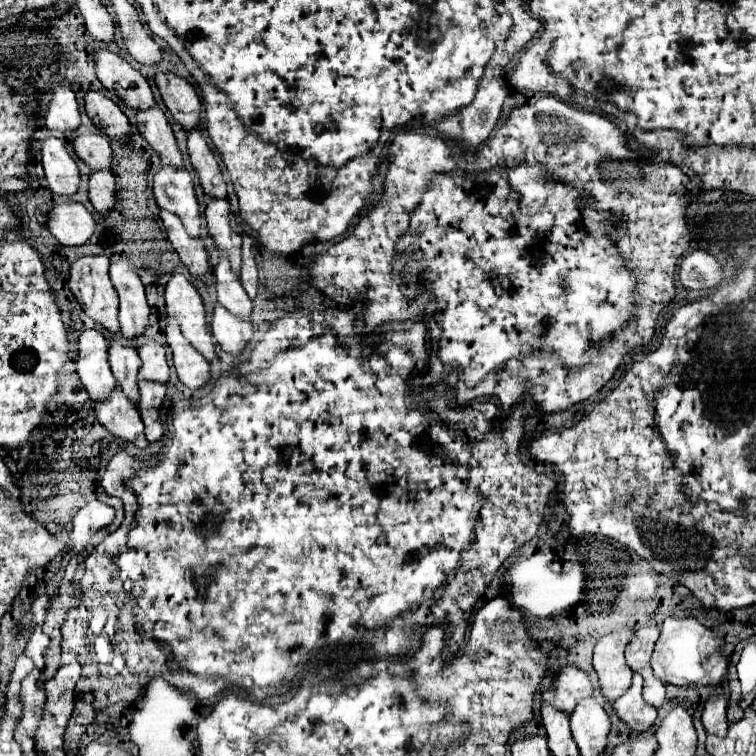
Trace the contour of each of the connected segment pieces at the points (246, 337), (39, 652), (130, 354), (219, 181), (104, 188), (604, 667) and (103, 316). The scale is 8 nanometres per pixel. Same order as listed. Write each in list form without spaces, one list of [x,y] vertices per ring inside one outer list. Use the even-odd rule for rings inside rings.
[[[221,305],[215,307],[211,329],[213,329],[215,341],[229,355],[239,355],[253,337],[251,321],[241,321],[239,317],[233,317]]]
[[[37,625],[35,631],[33,631],[33,637],[31,637],[31,641],[29,641],[27,649],[25,649],[25,655],[33,659],[37,669],[43,667],[43,651],[47,649],[47,645],[49,645],[49,637],[41,631],[41,625]]]
[[[113,343],[109,349],[109,365],[111,371],[123,389],[123,393],[133,401],[133,405],[139,405],[139,387],[137,387],[137,371],[139,371],[139,355],[133,347],[123,347],[119,343]]]
[[[199,131],[189,133],[187,137],[187,147],[189,147],[189,155],[191,155],[191,163],[193,169],[197,171],[199,183],[203,187],[203,193],[209,197],[219,197],[219,199],[227,199],[227,191],[225,191],[225,181],[219,169],[219,163],[215,159],[215,153],[209,149],[207,141],[203,139],[203,135]]]
[[[103,169],[89,177],[89,201],[99,215],[109,215],[115,205],[115,179],[113,173]]]
[[[629,629],[605,635],[595,645],[593,667],[599,677],[601,693],[607,701],[619,699],[631,685],[633,671],[625,663],[625,647],[631,641],[633,633]]]
[[[87,255],[73,263],[69,287],[81,305],[81,309],[103,329],[111,333],[119,333],[117,321],[117,305],[115,287],[109,279],[109,259],[103,255]]]

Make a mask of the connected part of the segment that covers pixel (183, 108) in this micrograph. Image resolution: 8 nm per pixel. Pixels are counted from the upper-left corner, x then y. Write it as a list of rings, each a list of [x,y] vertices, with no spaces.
[[[159,73],[155,77],[159,93],[163,97],[165,107],[171,111],[173,119],[185,129],[193,131],[199,129],[201,121],[201,99],[193,85],[187,79],[177,77],[175,73]]]

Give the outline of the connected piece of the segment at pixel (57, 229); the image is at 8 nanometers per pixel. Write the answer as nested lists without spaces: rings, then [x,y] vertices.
[[[59,199],[59,203],[49,213],[47,227],[51,235],[67,247],[85,245],[95,231],[95,221],[91,213],[71,199]]]

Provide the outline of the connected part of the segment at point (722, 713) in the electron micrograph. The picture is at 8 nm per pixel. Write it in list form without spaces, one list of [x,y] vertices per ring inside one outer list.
[[[723,695],[711,697],[703,709],[703,727],[709,735],[725,737],[727,735],[727,701]]]

